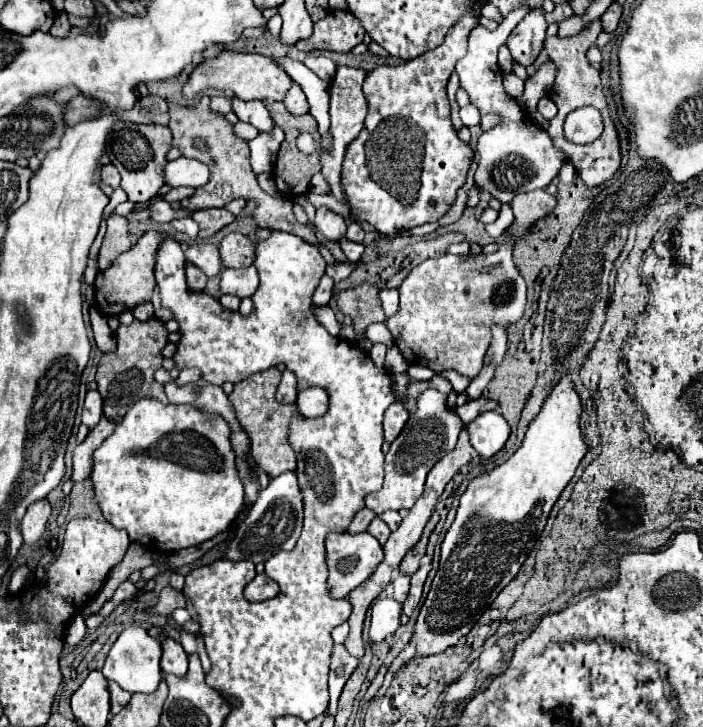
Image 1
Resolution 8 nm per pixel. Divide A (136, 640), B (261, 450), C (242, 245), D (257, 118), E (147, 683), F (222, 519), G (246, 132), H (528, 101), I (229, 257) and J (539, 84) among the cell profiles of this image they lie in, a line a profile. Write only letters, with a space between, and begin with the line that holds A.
A E
B
C I
D
F
G
H J

